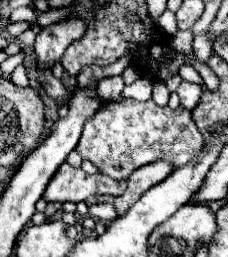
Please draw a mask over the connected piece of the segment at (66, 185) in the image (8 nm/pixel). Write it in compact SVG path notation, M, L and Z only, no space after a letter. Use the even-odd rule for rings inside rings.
M64 162L56 176L48 182L48 190L44 192L46 202L82 202L88 196L120 196L126 190L128 182L124 180L112 180L104 174L86 174L82 168L72 168L68 162Z

